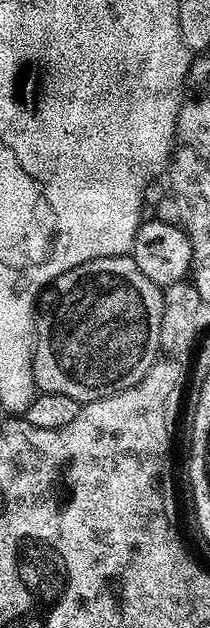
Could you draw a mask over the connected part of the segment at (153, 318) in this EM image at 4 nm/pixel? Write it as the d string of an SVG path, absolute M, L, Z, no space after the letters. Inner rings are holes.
M130 254L85 261L44 287L37 300L35 353L31 355L35 386L42 393L62 393L80 405L121 393L155 364L161 355L161 313L163 292L141 269Z

